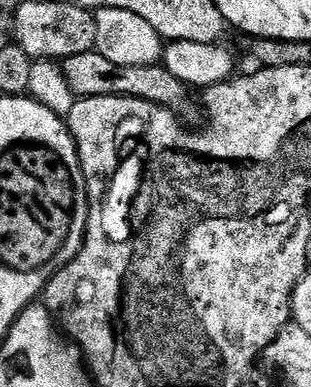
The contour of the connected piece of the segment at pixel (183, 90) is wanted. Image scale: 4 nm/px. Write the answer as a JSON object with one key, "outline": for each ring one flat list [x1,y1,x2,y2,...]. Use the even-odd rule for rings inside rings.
{"outline":[[96,49,82,52,78,56,63,59,62,73,70,92,77,99,97,98,98,96,118,96,119,98,137,98,158,104,171,110,177,118,188,124,196,124,202,118,202,106,192,99,193,91,178,77,172,75,163,64,155,66,123,66,106,60]]}

